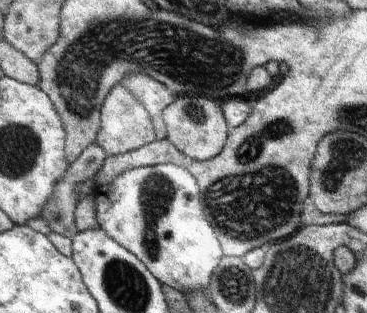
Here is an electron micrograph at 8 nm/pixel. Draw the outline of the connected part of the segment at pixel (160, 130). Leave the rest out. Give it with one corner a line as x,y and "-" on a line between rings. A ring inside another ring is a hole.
143,74
127,76
123,80
123,86
130,90
131,94
136,96
136,99
139,99
140,103
143,103
143,106
147,109
156,132
156,138
167,139
166,124
162,117
163,111
177,96
164,84
155,82
149,76
143,76

